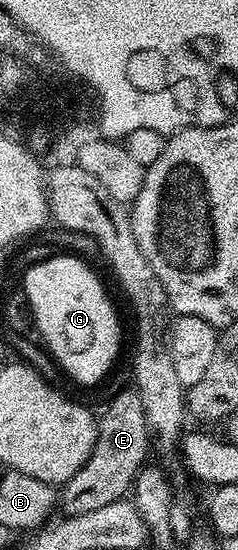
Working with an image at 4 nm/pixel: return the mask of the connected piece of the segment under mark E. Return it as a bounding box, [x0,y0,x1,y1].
[59,388,151,517]

